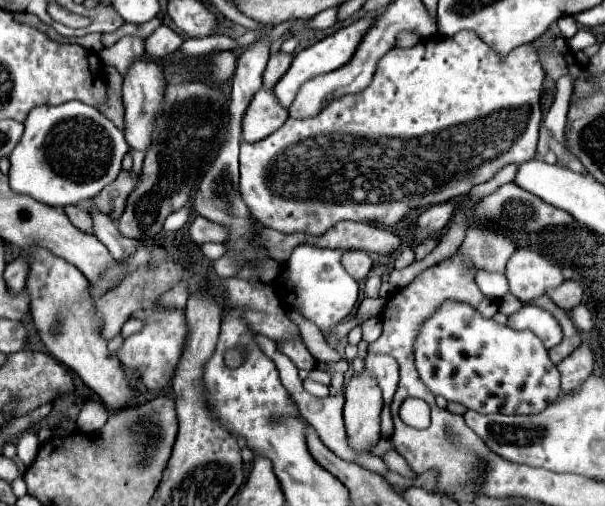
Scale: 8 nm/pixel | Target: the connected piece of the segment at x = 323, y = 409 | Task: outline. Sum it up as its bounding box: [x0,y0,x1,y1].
[254,335,388,473]

